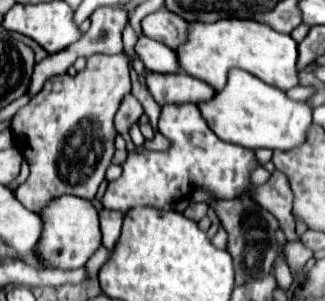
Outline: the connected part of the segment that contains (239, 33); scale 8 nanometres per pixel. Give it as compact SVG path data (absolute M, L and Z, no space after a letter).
M220 19L216 23L202 23L192 21L190 37L182 49L176 49L180 69L188 75L206 81L216 91L220 91L226 83L226 75L232 67L240 67L264 83L278 87L282 91L292 89L298 85L298 71L296 71L296 57L298 57L298 43L284 33L274 31L270 25L254 21L254 19Z

